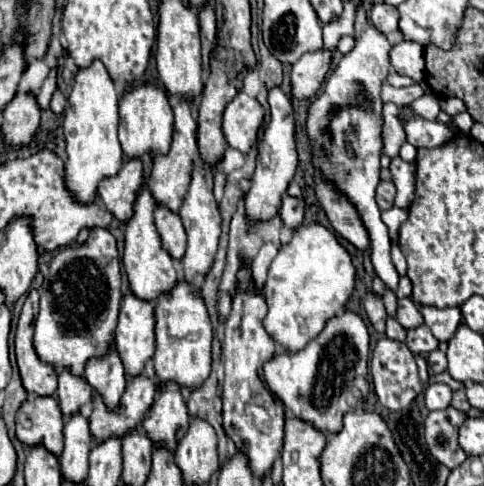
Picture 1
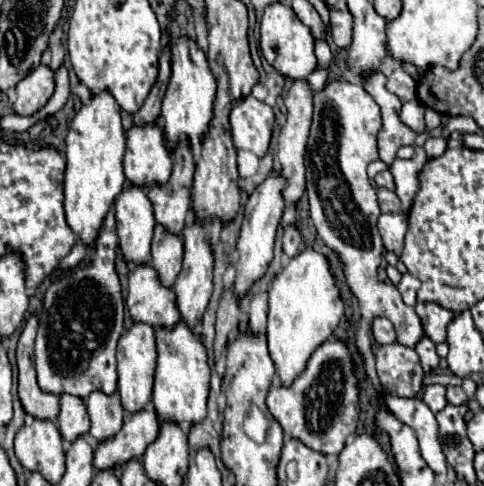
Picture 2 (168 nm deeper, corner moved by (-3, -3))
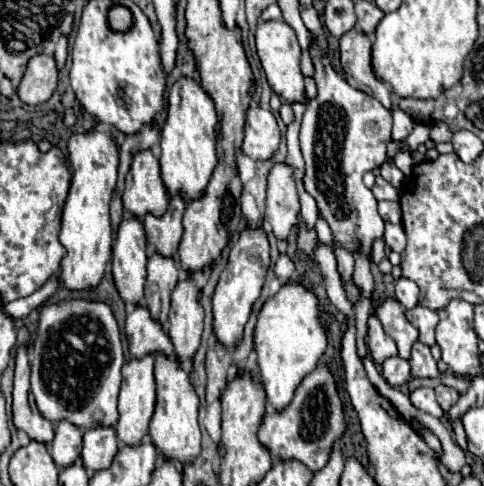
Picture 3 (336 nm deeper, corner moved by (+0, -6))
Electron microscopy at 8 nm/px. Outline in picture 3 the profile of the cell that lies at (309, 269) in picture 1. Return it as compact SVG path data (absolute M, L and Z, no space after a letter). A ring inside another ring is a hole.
M297 282L281 286L281 290L267 300L257 314L253 342L259 364L259 380L263 384L267 402L273 410L281 412L289 406L297 386L309 372L313 372L327 348L325 330L319 322L317 296Z

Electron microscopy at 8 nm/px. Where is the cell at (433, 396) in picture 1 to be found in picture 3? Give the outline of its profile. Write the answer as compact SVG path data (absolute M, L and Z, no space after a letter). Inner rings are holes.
M417 388L417 390L411 392L409 400L411 400L411 404L413 404L415 408L419 408L419 410L423 410L423 412L429 412L429 414L433 414L433 416L437 416L437 418L443 416L443 410L441 410L441 406L439 406L437 400L435 400L433 388Z

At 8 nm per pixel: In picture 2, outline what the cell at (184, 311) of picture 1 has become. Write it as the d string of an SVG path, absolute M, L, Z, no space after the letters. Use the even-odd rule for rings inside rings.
M180 319L172 329L156 329L156 347L158 365L154 375L152 403L158 417L174 423L202 421L206 417L206 399L210 391L208 353L202 337L196 337L194 331Z

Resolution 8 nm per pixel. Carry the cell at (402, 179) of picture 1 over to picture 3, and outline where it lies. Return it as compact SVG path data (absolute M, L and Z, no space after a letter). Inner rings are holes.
M395 110L393 112L393 140L405 140L405 136L409 136L409 132L413 130L415 122L411 116L407 116L403 110Z

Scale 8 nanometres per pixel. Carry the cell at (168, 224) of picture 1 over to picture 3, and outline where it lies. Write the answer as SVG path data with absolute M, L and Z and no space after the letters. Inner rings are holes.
M151 252L147 262L147 282L143 306L149 308L153 320L161 326L167 326L171 292L179 280L179 268L173 258L163 258L157 252Z

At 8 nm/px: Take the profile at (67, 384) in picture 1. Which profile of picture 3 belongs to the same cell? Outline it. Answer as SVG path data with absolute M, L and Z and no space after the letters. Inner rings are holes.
M65 420L59 422L55 430L55 440L51 444L53 462L59 468L75 464L81 458L81 444L83 444L83 432Z

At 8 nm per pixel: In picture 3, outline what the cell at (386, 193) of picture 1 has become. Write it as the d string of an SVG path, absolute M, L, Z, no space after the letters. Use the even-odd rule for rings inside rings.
M379 202L379 216L385 222L401 224L401 206L399 206L399 202Z

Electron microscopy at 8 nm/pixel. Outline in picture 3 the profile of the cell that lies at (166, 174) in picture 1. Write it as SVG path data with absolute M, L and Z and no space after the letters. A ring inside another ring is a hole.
M171 196L167 214L163 214L161 218L147 214L143 218L147 244L151 244L157 254L165 258L173 258L177 254L183 236L183 226L181 226L183 212L185 212L185 200L181 196Z

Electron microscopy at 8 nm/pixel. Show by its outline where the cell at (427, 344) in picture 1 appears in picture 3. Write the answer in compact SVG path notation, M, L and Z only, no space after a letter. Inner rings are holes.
M421 342L413 344L409 364L411 364L411 374L417 376L417 378L435 378L435 376L439 376L437 362L433 360L427 344L421 344Z

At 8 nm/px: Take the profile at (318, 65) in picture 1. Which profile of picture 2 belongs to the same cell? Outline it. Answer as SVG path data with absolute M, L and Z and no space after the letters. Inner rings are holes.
M304 79L294 81L294 85L290 87L290 91L288 91L288 95L284 99L284 103L288 107L288 121L286 121L286 125L280 131L276 157L278 157L278 163L280 163L282 175L288 181L288 187L282 193L288 203L298 203L298 199L302 197L304 187L306 187L306 179L304 179L304 153L306 153L308 131L310 131L310 123L312 123L312 109L314 109L312 101L314 101L314 91L310 89L308 81L304 81Z

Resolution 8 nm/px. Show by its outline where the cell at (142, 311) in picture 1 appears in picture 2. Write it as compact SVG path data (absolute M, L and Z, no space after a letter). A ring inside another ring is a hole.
M132 323L118 341L118 393L122 405L128 413L140 411L152 399L152 383L154 383L154 369L156 369L156 343L154 343L154 329L152 325L136 325Z

